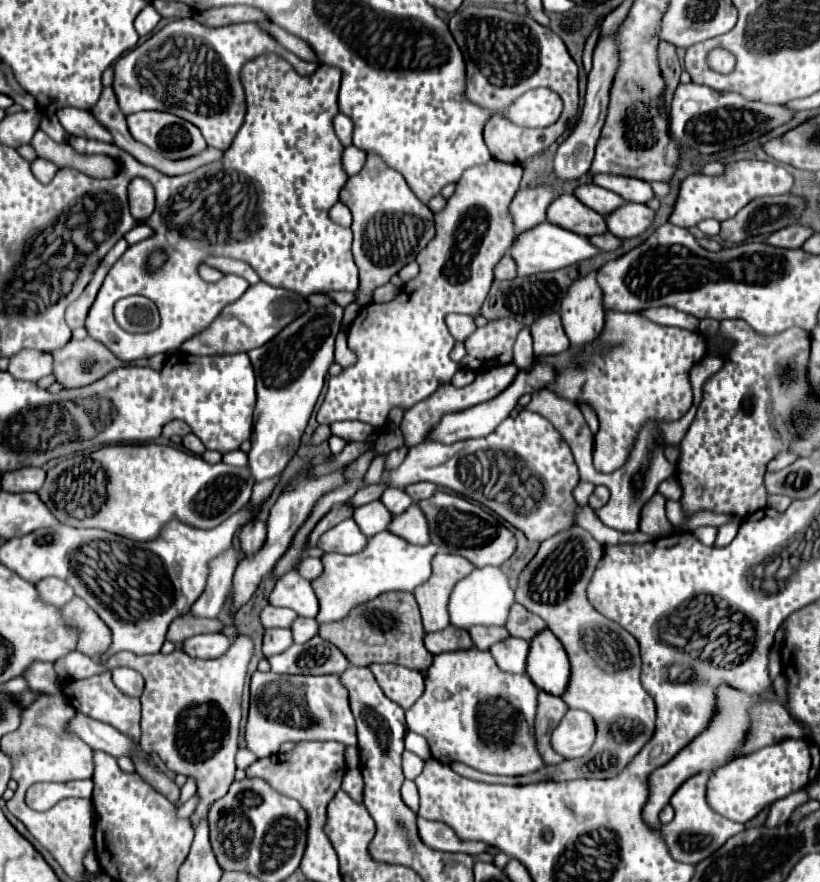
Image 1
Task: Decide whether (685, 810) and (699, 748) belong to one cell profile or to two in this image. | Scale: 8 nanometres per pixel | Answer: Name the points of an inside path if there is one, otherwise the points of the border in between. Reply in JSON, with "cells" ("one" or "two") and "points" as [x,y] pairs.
{"cells":"two","points":[[669,804],[672,795],[678,790],[678,787],[681,787],[691,776],[713,769],[713,766],[724,762],[728,757],[736,756]]}

